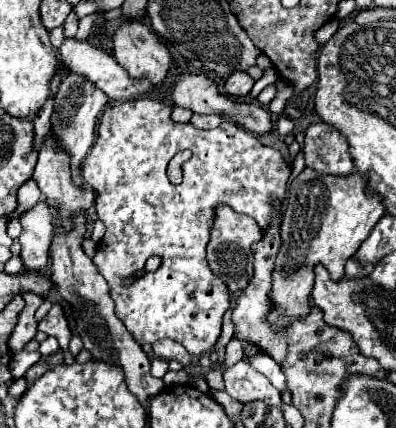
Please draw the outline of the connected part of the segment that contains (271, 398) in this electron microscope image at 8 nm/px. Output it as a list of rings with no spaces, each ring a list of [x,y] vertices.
[[[245,360],[227,368],[223,374],[223,380],[225,380],[227,394],[241,404],[263,400],[271,406],[281,408],[279,390],[275,386],[271,386],[271,382],[263,374],[255,372]]]

